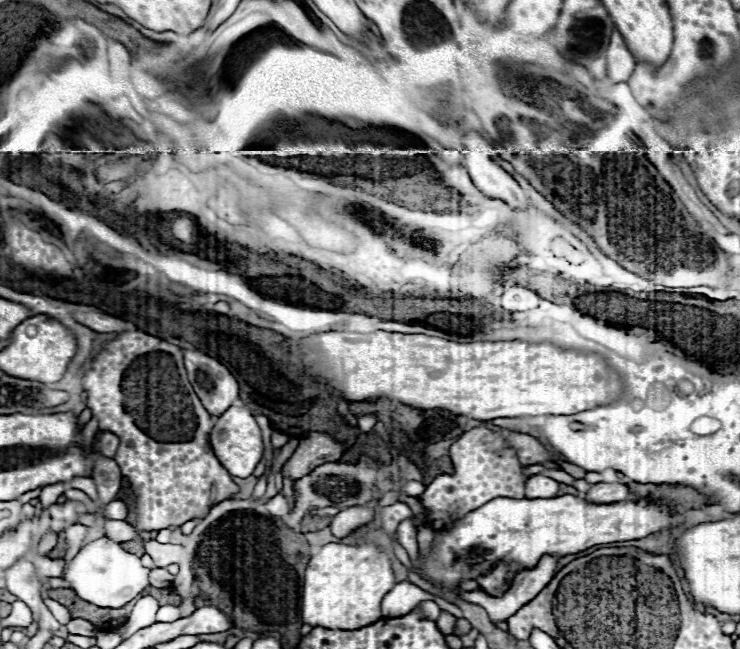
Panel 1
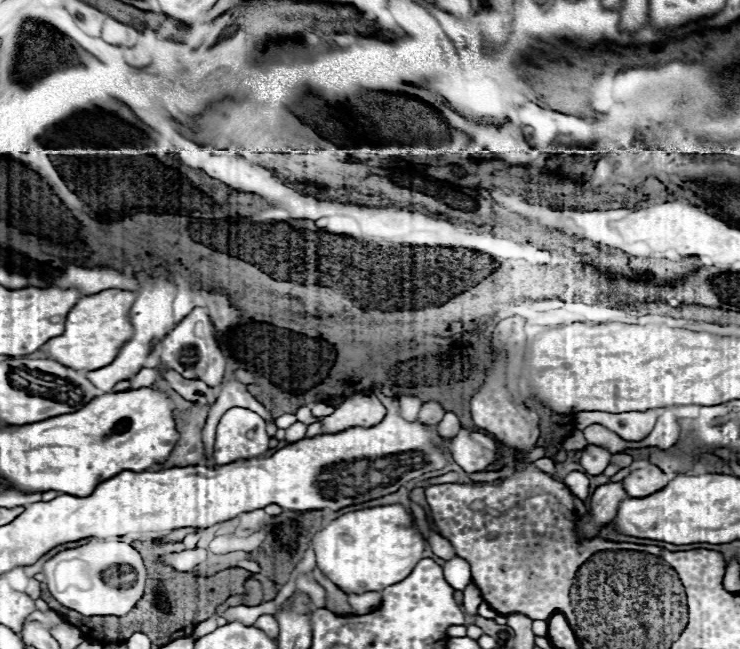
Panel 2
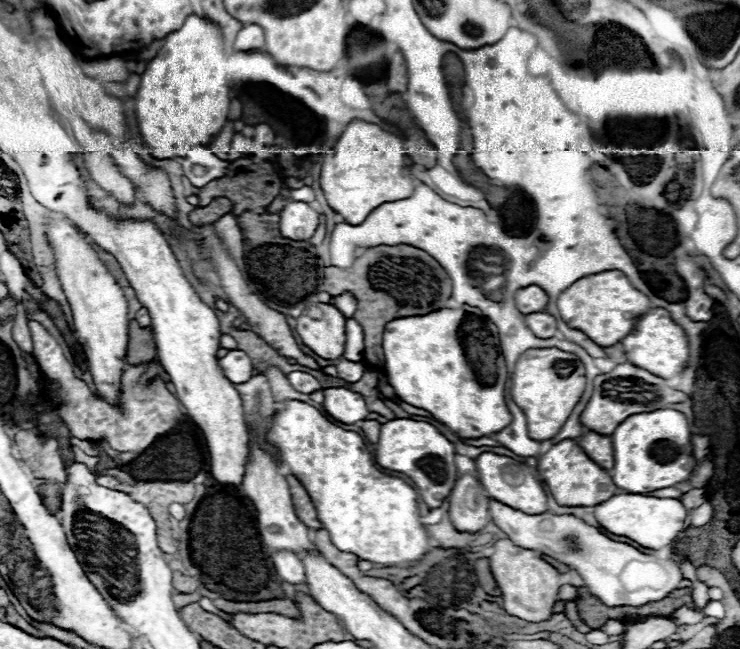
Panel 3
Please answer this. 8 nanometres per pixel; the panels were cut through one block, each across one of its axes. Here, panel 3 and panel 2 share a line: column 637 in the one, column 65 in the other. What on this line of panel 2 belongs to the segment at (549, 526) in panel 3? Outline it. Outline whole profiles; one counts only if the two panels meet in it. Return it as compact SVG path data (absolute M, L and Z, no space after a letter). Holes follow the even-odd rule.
M92 540L78 548L60 550L56 556L44 562L42 574L46 576L50 594L62 606L76 610L82 616L124 616L128 614L134 608L134 604L142 598L144 582L146 582L146 568L142 564L140 554L132 546L124 542L116 542L116 540L110 540L110 542ZM114 566L126 566L126 570L130 570L130 576L134 574L134 582L130 582L126 588L106 584L102 572Z

